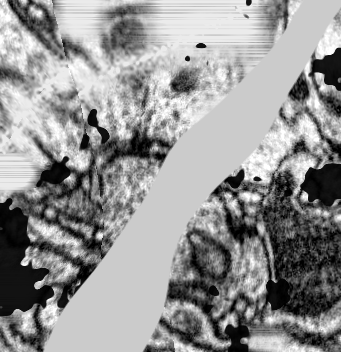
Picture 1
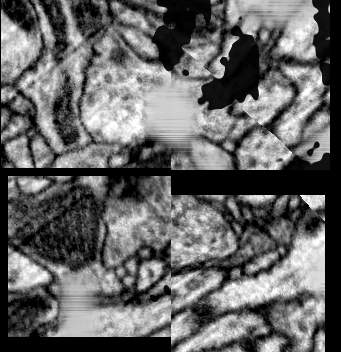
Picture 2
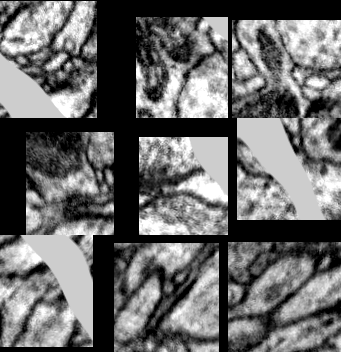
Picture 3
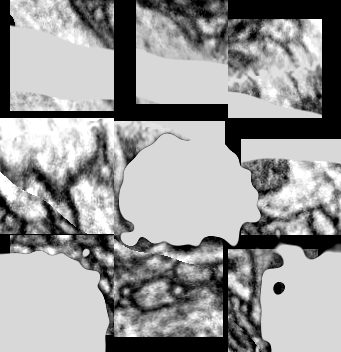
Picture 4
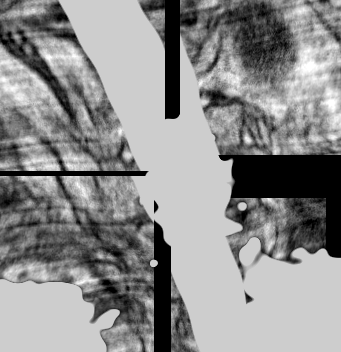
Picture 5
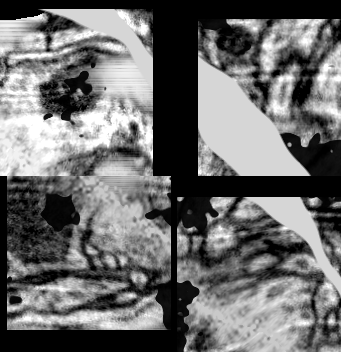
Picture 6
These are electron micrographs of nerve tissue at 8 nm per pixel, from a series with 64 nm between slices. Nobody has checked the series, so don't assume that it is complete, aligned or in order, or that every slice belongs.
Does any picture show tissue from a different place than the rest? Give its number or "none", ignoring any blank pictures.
none

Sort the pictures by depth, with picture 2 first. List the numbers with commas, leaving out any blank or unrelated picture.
2, 3, 1, 6, 5, 4

